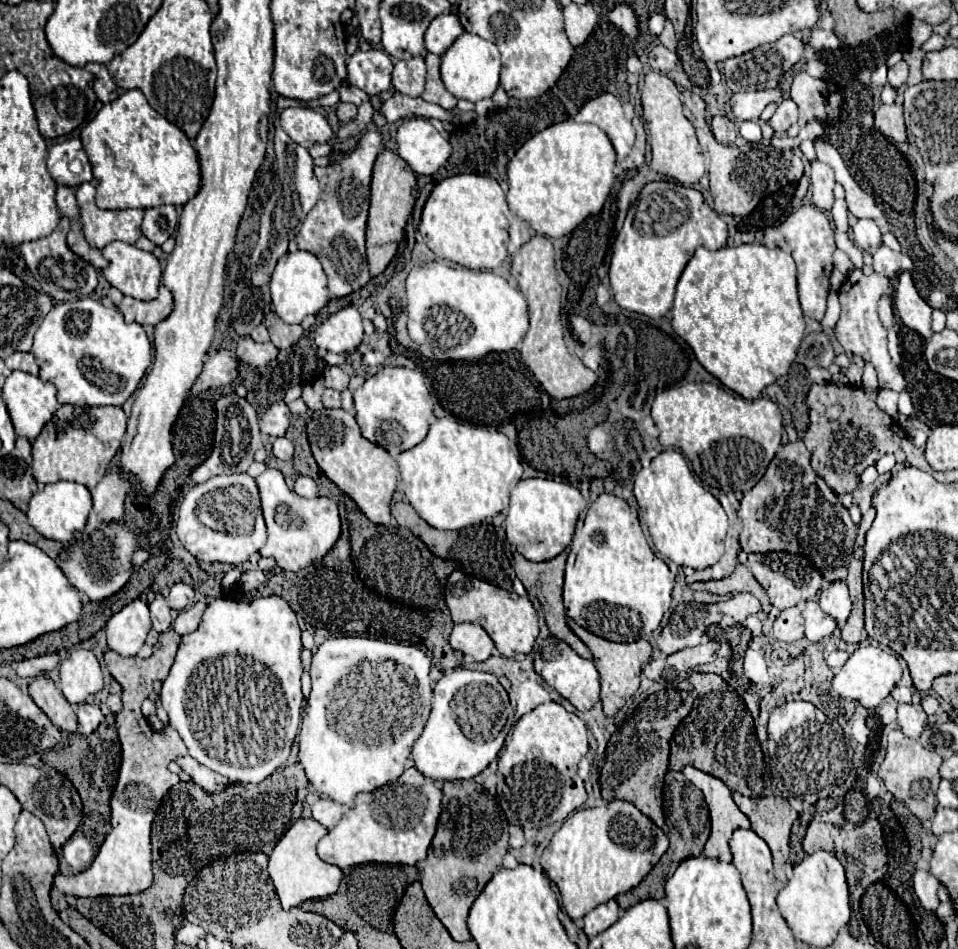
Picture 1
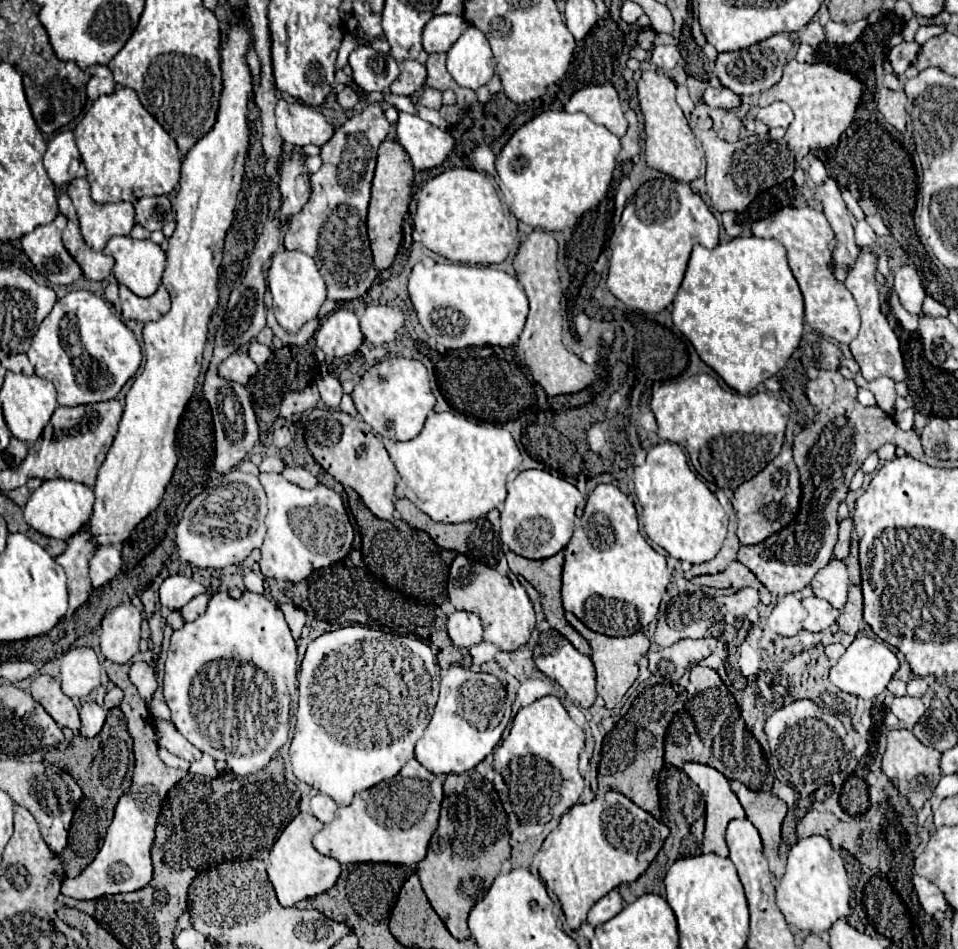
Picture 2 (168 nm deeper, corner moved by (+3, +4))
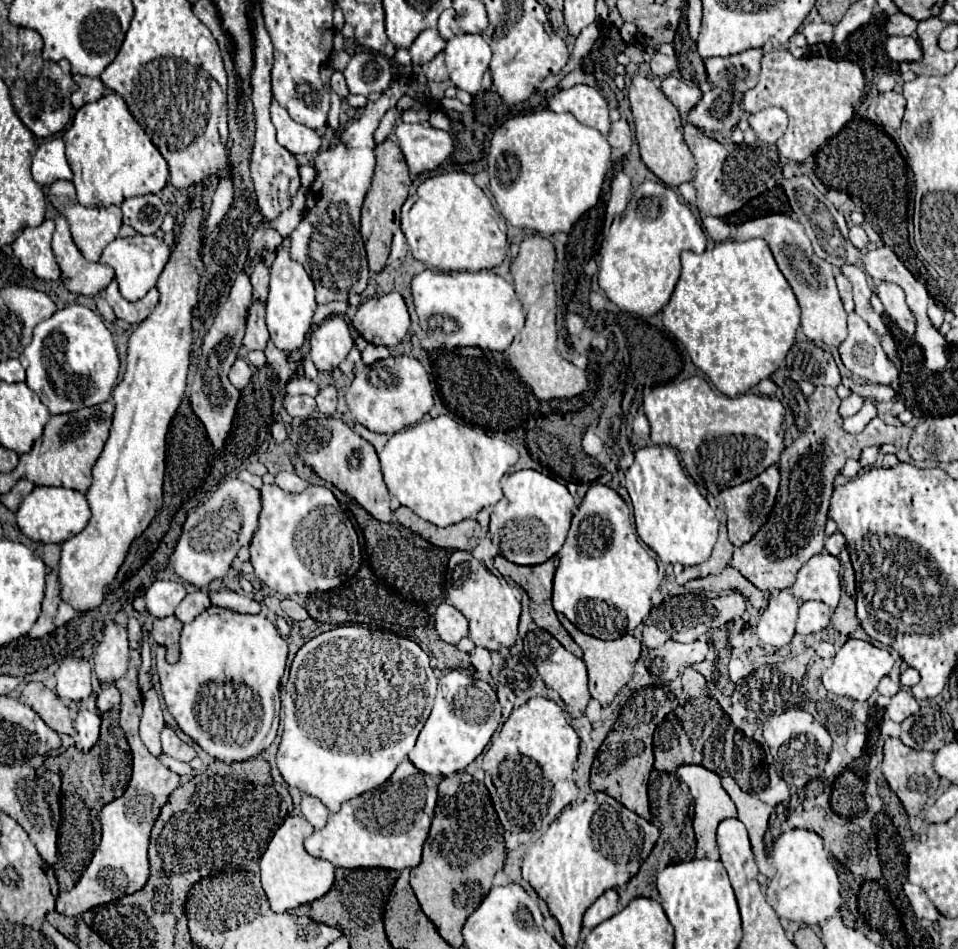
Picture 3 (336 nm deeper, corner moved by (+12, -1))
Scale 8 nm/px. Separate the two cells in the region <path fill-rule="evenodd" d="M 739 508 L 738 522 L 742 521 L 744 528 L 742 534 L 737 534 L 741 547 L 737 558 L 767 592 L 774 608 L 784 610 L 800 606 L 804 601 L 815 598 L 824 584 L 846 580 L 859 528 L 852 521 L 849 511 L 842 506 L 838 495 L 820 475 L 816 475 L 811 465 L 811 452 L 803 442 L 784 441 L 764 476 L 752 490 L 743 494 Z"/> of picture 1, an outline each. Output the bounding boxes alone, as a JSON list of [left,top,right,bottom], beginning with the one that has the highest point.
[[738,441,858,584],[739,551,825,610]]

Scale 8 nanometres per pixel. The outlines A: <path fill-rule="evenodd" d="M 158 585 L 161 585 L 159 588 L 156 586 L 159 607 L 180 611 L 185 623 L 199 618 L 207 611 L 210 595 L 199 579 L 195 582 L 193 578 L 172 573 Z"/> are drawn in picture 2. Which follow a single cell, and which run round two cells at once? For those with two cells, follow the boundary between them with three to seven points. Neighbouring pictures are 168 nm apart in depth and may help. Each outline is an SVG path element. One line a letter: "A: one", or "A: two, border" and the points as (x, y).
A: two, border (206, 593), (197, 593), (179, 610)

